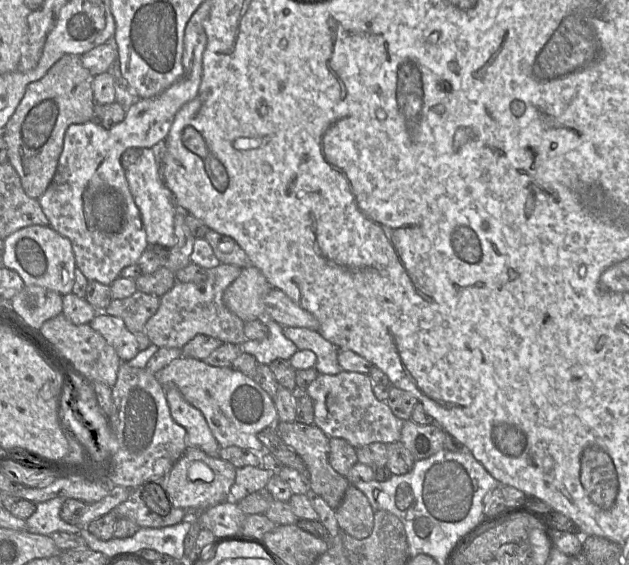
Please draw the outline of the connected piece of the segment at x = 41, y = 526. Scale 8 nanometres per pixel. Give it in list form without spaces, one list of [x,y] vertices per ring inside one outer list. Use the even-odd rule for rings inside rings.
[[[56,497],[44,502],[35,503],[36,510],[26,520],[26,530],[31,533],[38,533],[38,534],[44,534],[44,535],[51,535],[56,531],[80,533],[81,528],[85,528],[86,526],[79,526],[75,524],[67,523],[60,516],[62,505],[66,499],[68,498]]]

